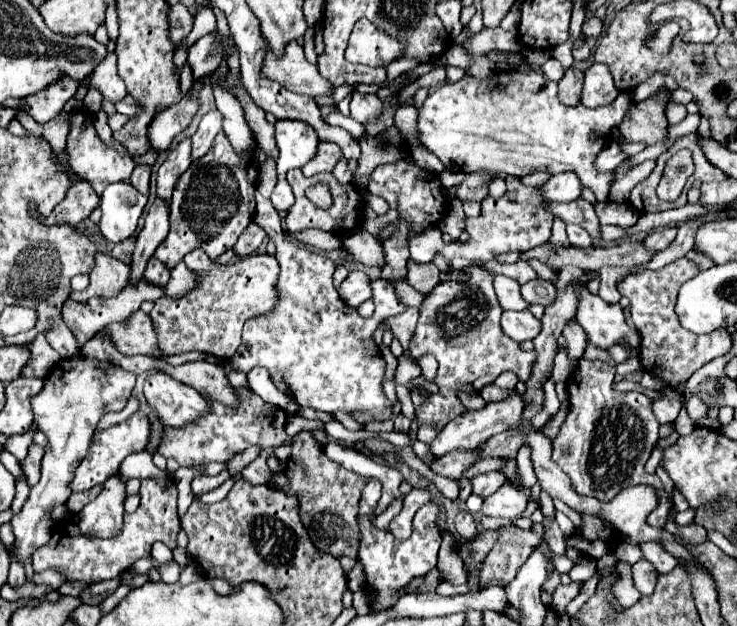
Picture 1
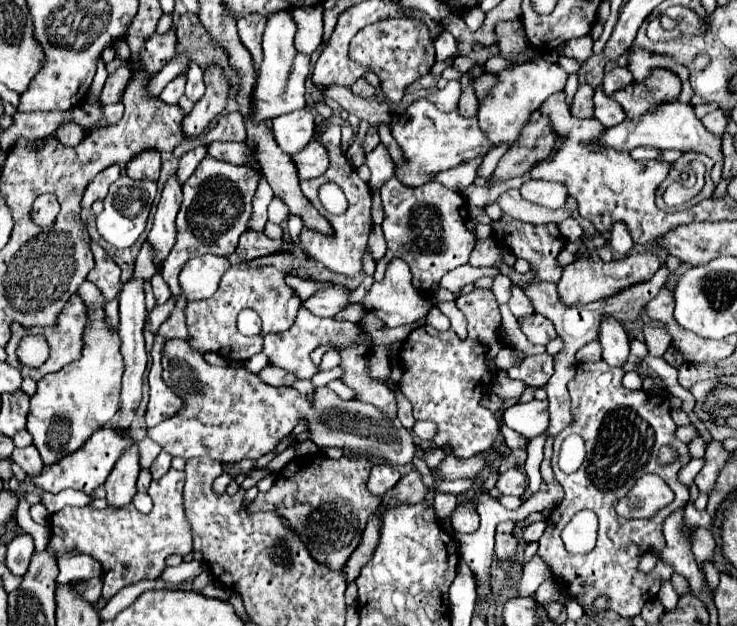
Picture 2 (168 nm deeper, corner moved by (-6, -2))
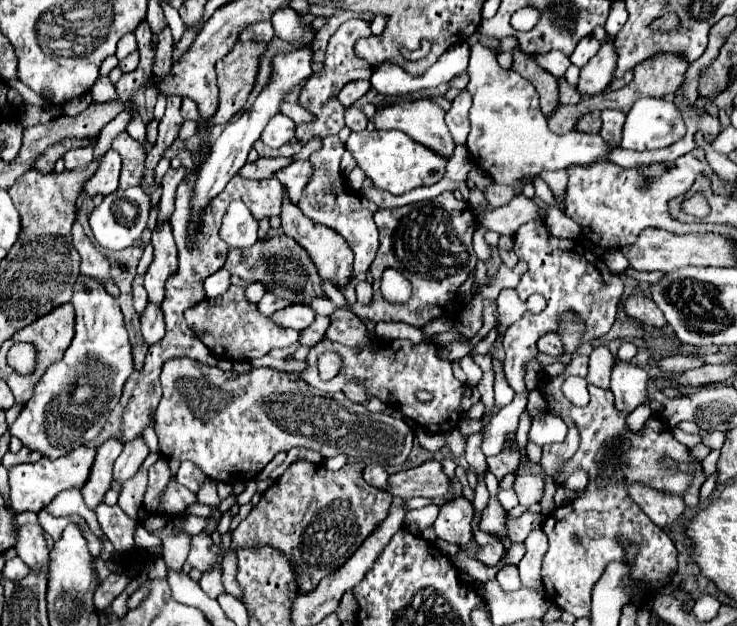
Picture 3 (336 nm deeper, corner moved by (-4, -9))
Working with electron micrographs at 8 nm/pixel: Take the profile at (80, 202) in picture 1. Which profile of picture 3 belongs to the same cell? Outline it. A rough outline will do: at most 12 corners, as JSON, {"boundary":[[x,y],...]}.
{"boundary":[[115,150],[85,184],[85,192],[107,196],[119,186],[121,158]]}

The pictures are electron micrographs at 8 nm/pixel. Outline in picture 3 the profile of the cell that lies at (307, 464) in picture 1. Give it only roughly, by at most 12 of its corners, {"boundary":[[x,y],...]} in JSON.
{"boundary":[[293,462],[233,530],[293,562],[299,592],[341,568],[391,494]]}

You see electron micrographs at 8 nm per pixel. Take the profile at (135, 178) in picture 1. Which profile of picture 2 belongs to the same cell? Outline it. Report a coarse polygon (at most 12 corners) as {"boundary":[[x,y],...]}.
{"boundary":[[141,151],[125,167],[131,179],[159,179],[159,151]]}

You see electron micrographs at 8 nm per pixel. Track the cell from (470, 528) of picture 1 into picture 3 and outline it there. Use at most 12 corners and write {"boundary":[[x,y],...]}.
{"boundary":[[467,498],[445,504],[435,534],[467,546],[473,506]]}

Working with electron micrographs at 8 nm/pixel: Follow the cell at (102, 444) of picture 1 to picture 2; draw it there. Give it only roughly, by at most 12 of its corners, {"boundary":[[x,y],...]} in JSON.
{"boundary":[[99,429],[59,463],[29,475],[37,489],[91,495],[133,439]]}

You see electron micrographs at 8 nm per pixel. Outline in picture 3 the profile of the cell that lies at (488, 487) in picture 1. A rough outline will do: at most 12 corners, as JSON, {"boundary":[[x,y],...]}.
{"boundary":[[517,474],[513,490],[529,508],[543,496],[543,478]]}

